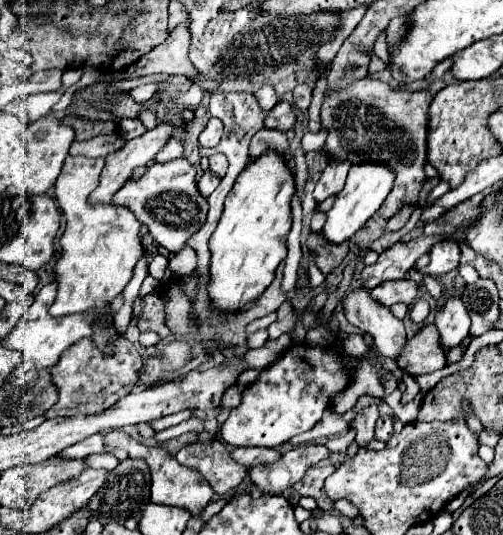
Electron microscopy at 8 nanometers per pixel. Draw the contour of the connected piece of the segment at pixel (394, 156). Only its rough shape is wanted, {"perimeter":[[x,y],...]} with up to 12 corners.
{"perimeter":[[324,91],[320,153],[396,173],[378,215],[418,205],[430,91]]}

